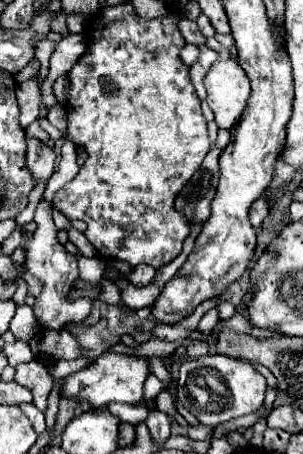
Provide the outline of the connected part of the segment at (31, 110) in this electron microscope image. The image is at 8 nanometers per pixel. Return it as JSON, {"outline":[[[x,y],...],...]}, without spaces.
{"outline":[[[39,74],[17,86],[17,100],[21,108],[21,126],[27,128],[39,116],[39,104],[41,104]]]}

